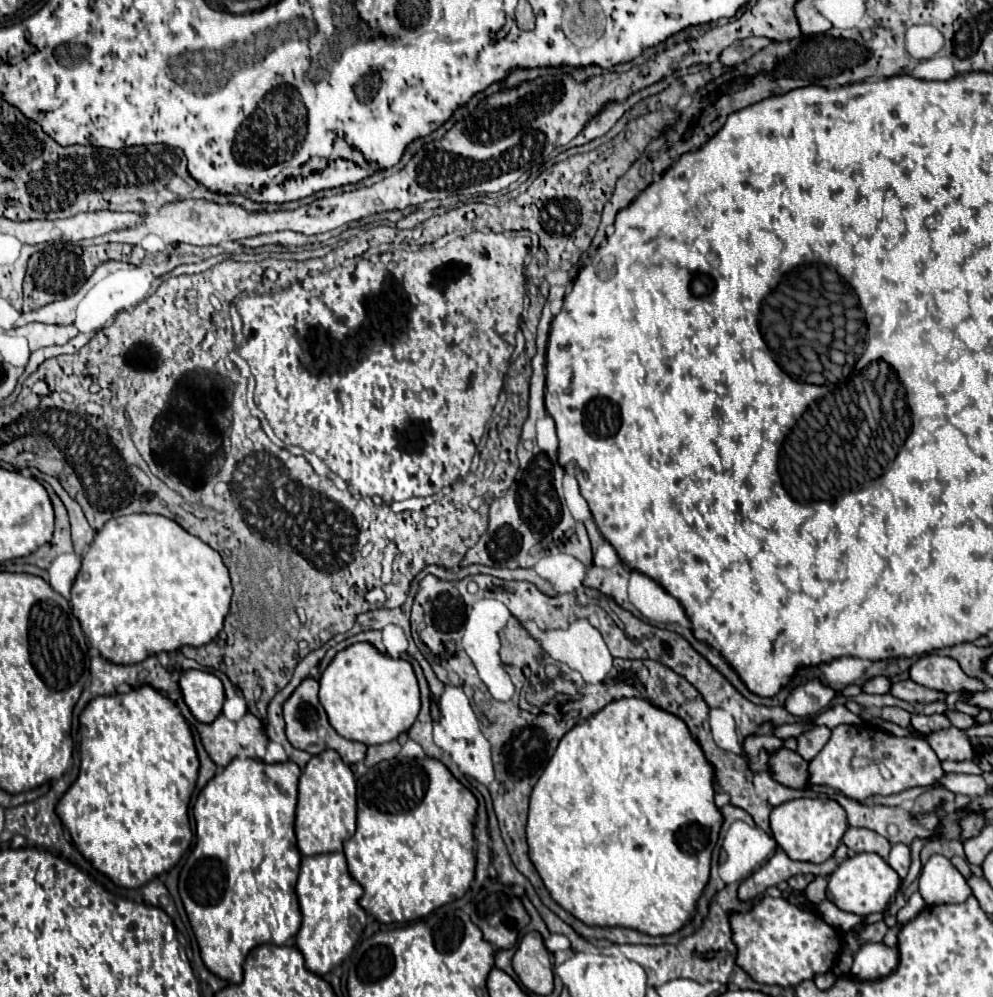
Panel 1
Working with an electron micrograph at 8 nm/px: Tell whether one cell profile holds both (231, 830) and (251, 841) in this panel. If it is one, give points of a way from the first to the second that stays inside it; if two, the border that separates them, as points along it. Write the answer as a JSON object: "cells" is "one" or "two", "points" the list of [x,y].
{"cells":"one","points":[[244,827]]}

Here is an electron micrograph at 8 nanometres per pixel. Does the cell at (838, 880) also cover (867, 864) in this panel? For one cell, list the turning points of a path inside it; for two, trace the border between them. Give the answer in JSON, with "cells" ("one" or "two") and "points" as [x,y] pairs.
{"cells":"one","points":[[852,885]]}

